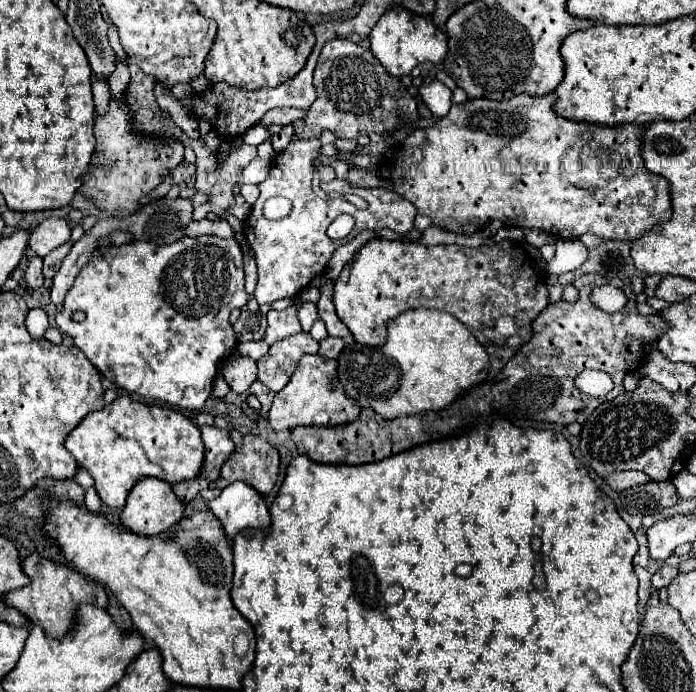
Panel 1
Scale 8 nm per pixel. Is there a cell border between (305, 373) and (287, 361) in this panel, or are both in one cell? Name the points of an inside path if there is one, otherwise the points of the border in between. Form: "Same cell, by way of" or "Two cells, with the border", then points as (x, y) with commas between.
Two cells, with the border (277, 393), (289, 383), (299, 361), (306, 354), (318, 354)

